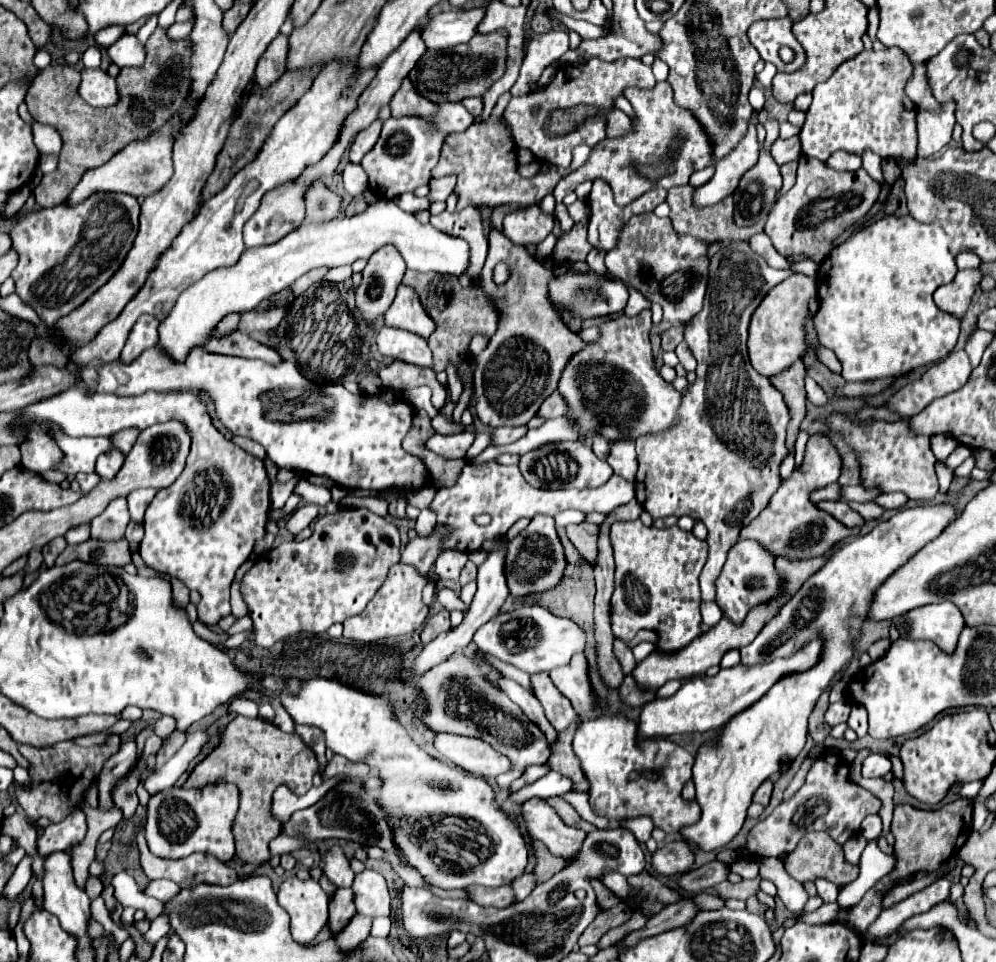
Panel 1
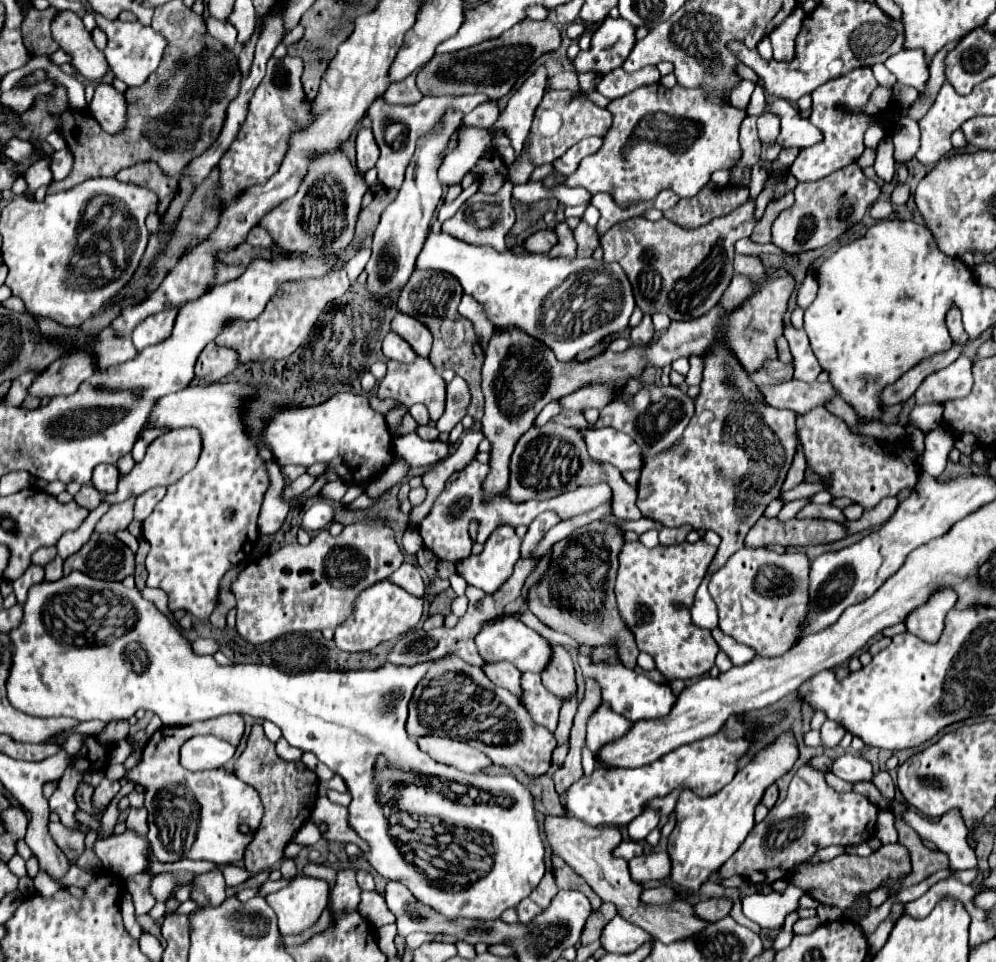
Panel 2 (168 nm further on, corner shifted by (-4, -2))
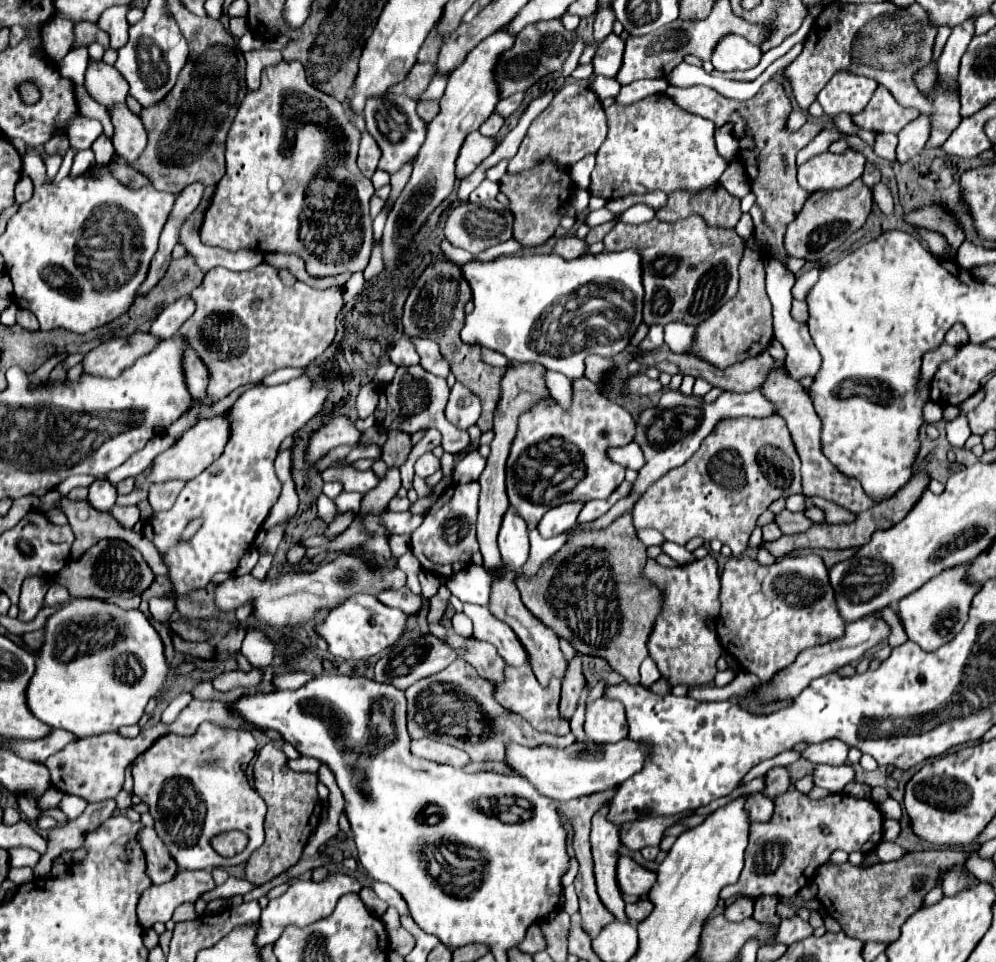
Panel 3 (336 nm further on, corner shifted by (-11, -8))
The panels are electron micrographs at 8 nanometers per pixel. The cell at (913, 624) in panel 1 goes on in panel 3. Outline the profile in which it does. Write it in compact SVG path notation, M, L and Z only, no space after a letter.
M968 564L944 570L944 574L938 574L936 578L926 582L920 590L912 592L910 596L898 602L898 616L904 624L908 638L928 652L948 644L968 620L968 608L974 594L980 590L980 584L964 582L966 570L968 570Z

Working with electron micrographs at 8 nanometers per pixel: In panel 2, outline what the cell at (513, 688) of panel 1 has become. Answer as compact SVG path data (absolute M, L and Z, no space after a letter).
M487 662L481 666L481 670L485 672L485 676L501 686L501 688L507 688L509 692L513 692L517 698L521 696L521 688L519 688L519 678L521 678L521 672L509 664L509 662Z

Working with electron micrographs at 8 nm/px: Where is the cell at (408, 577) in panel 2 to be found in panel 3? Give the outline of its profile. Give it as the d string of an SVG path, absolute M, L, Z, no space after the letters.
M406 586L400 590L384 590L382 594L378 594L380 602L384 602L386 606L392 608L400 608L408 614L416 614L422 608L422 596L410 592Z

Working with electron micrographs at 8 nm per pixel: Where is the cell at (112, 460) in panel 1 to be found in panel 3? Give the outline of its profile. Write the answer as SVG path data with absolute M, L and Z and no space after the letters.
M94 480L90 484L90 494L88 494L88 502L96 508L96 510L104 510L108 512L114 502L116 502L116 486L108 480Z

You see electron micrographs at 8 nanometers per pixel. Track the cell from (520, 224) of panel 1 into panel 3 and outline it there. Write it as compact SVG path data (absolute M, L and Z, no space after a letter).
M570 234L558 238L556 244L554 244L554 254L562 256L562 258L566 258L566 260L574 260L574 258L582 256L584 250L586 250L584 240L580 240L580 238L576 238L576 236L570 236Z

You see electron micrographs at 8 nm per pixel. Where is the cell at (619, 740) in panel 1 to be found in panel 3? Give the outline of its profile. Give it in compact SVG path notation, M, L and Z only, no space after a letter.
M600 698L586 708L586 736L590 742L618 742L628 738L624 706L616 700Z

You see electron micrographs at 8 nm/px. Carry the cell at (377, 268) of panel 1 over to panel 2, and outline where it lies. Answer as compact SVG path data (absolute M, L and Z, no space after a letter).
M447 108L441 116L441 128L421 136L417 140L417 150L407 166L405 182L399 188L397 198L383 210L381 222L373 234L373 254L367 262L367 290L371 294L389 294L391 290L403 288L415 270L415 260L423 248L425 236L429 232L429 220L441 200L443 186L437 178L437 170L443 164L443 150L449 144L451 134L463 124L463 112L455 108Z

